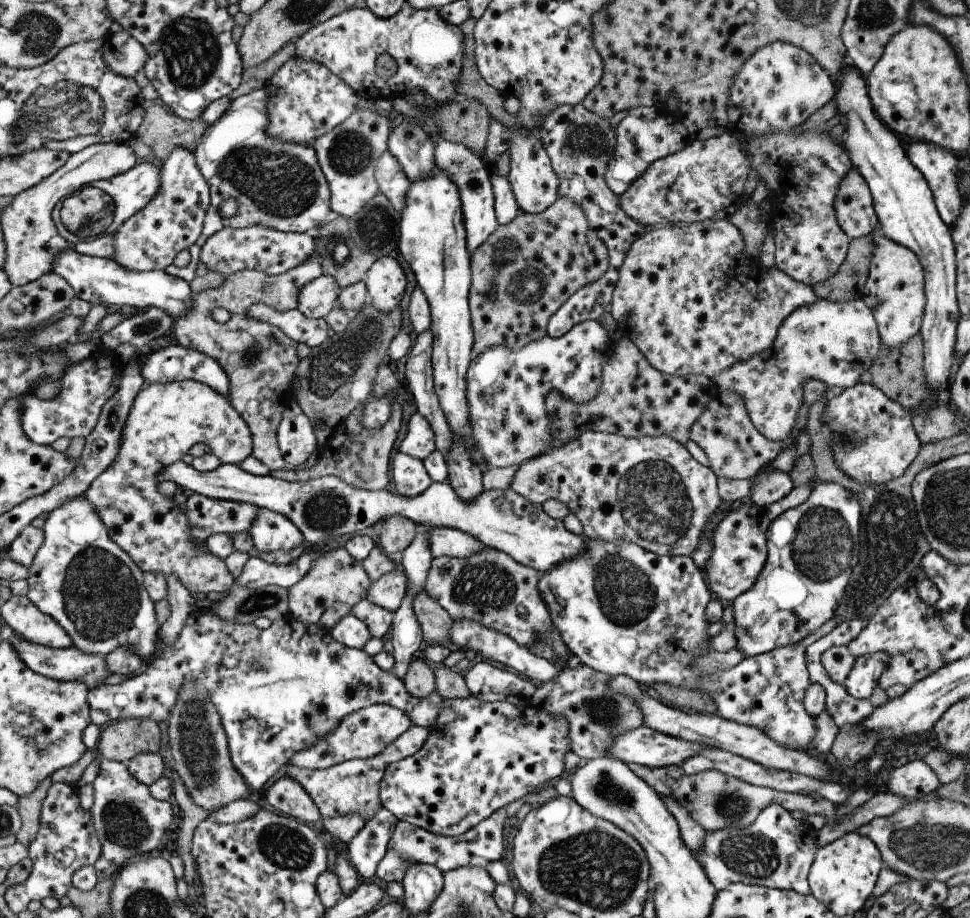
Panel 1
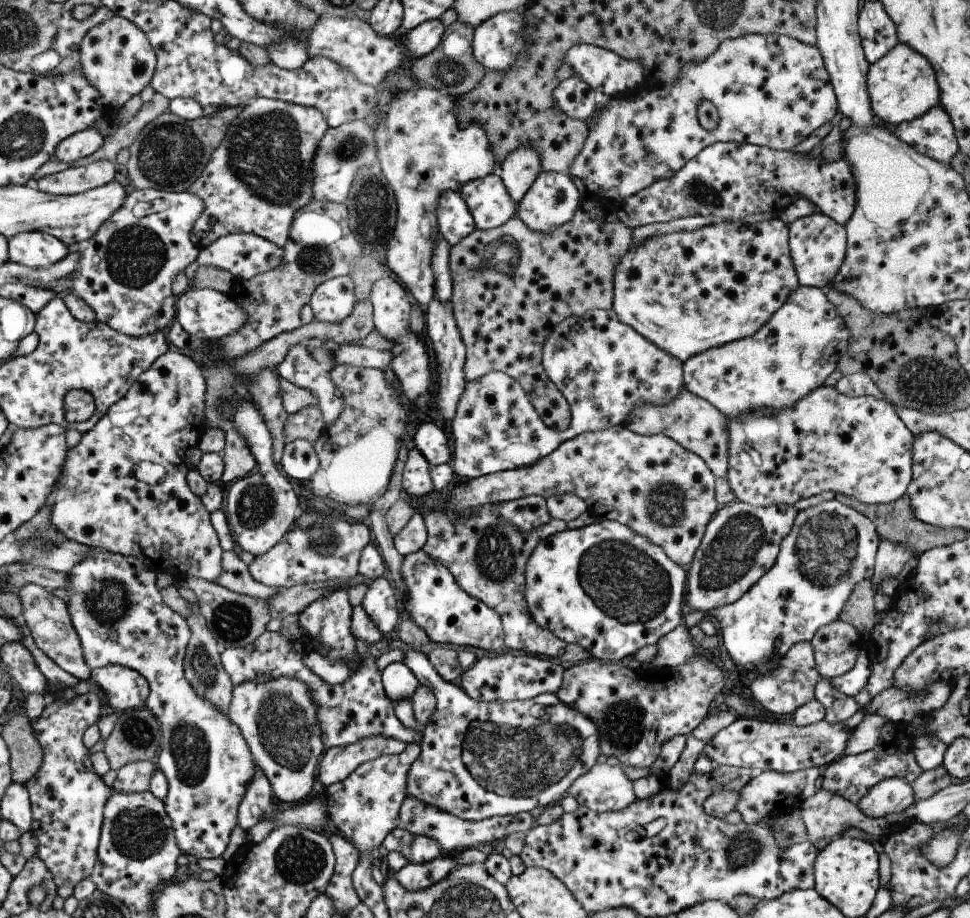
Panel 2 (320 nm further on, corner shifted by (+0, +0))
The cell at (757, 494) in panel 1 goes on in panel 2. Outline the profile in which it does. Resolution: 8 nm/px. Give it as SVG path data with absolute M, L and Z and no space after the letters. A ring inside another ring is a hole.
M818 386L806 397L800 398L792 407L784 409L749 409L748 413L738 414L736 417L725 417L727 425L727 470L725 478L731 492L736 496L735 500L749 503L754 507L768 507L771 505L793 505L798 500L813 497L823 491L831 491L834 494L842 494L854 498L866 505L884 505L897 500L906 492L907 485L911 480L911 445L913 435L904 425L904 422L896 415L895 409L887 399L876 399L872 396L850 397L835 390L834 386Z

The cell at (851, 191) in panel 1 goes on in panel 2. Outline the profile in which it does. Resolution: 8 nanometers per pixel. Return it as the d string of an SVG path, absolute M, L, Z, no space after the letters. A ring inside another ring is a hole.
M719 141L703 148L699 154L689 159L668 179L659 179L634 195L618 200L619 208L614 215L630 229L697 215L715 221L739 221L751 215L769 214L777 217L785 206L789 206L794 200L801 198L811 201L821 213L837 224L844 225L853 212L855 193L853 175L848 162L843 158L827 162L822 161L819 156L810 158L807 153L778 151L751 143Z

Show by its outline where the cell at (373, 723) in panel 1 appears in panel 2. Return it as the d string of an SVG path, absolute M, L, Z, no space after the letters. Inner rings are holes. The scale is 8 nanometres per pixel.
M373 735L349 746L334 746L325 749L316 771L317 780L325 787L341 782L361 763L383 755L393 756L405 750L406 743Z

